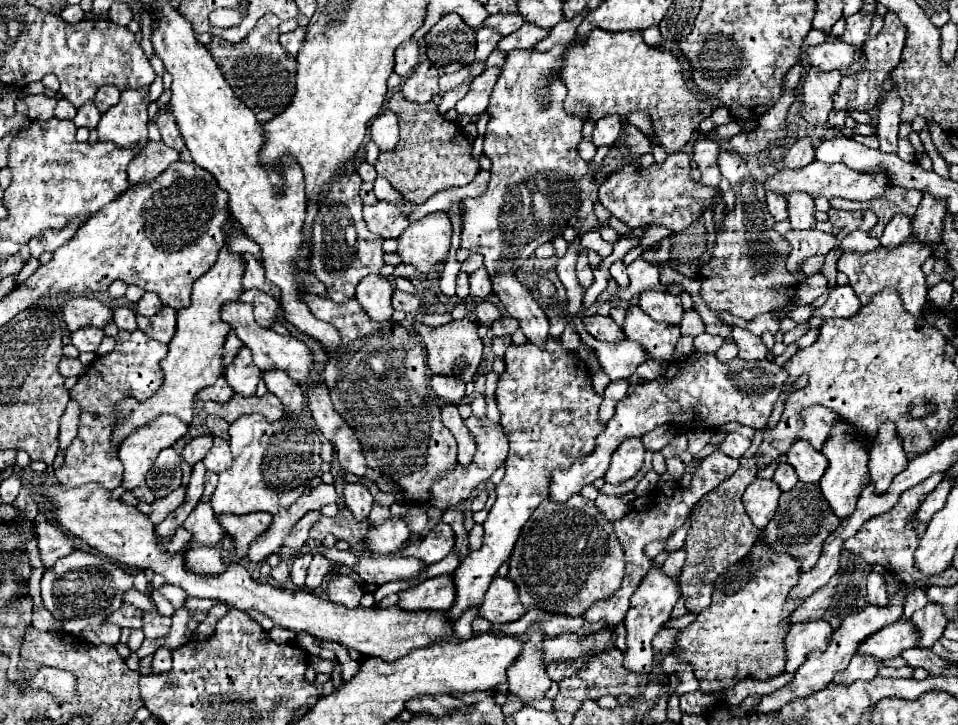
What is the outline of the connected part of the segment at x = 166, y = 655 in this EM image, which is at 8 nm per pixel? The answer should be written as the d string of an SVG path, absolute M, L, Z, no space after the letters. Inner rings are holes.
M170 651L154 653L154 659L152 659L152 671L154 671L154 673L164 673L164 671L170 669L170 665L172 665Z

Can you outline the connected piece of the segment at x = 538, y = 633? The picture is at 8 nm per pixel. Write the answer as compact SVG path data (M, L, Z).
M530 627L524 635L530 637L528 653L524 653L524 657L508 669L508 689L510 695L518 697L522 703L528 703L532 699L546 697L552 681L546 675L546 667L540 665L540 649L536 649L536 645L540 645L540 637L544 637L542 629Z

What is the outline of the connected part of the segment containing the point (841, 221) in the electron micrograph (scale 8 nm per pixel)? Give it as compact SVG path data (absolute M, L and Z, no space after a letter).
M830 209L828 219L832 223L832 235L836 239L846 237L854 229L872 229L876 225L876 215L872 211L840 211L840 209Z

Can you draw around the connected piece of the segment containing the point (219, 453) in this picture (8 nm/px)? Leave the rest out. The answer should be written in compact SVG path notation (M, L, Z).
M214 437L214 445L208 451L208 455L204 457L204 465L208 471L214 471L214 473L222 473L224 469L228 469L232 465L232 453L230 453L226 439Z

